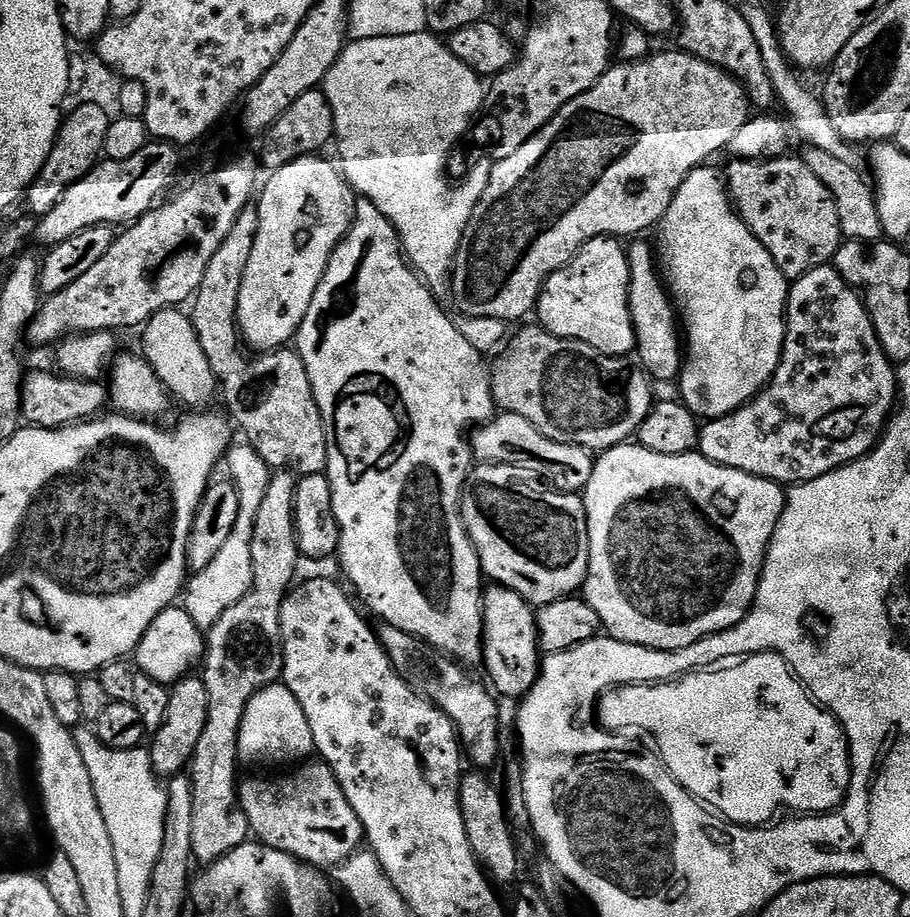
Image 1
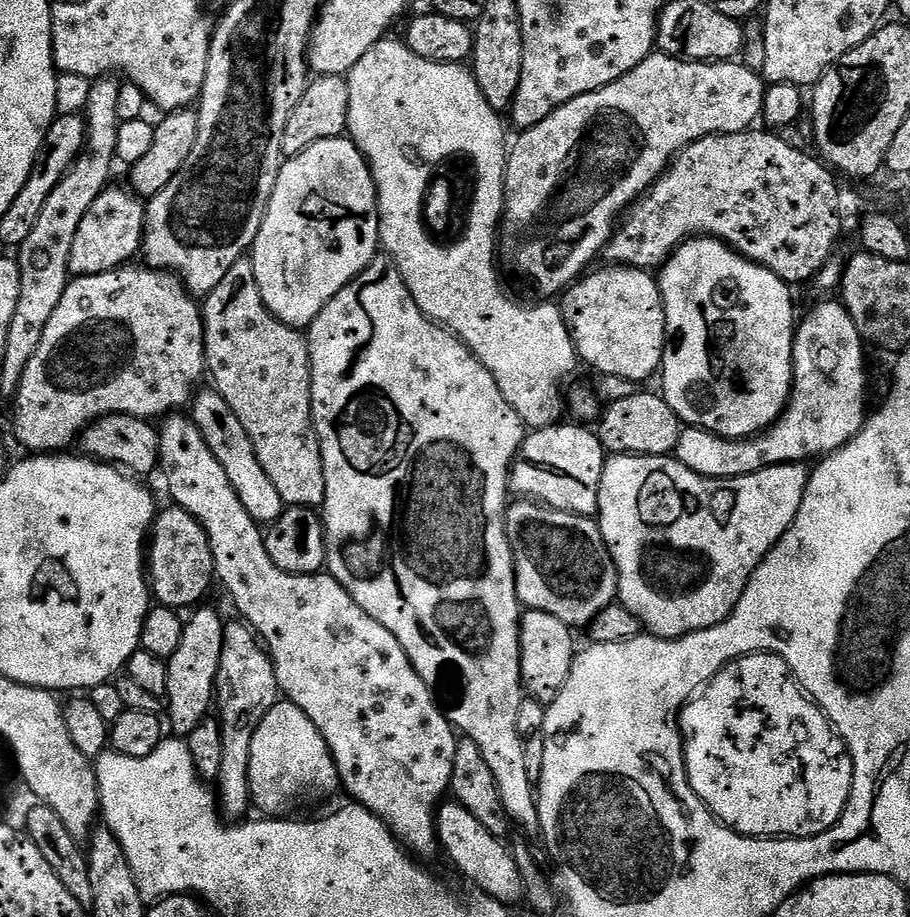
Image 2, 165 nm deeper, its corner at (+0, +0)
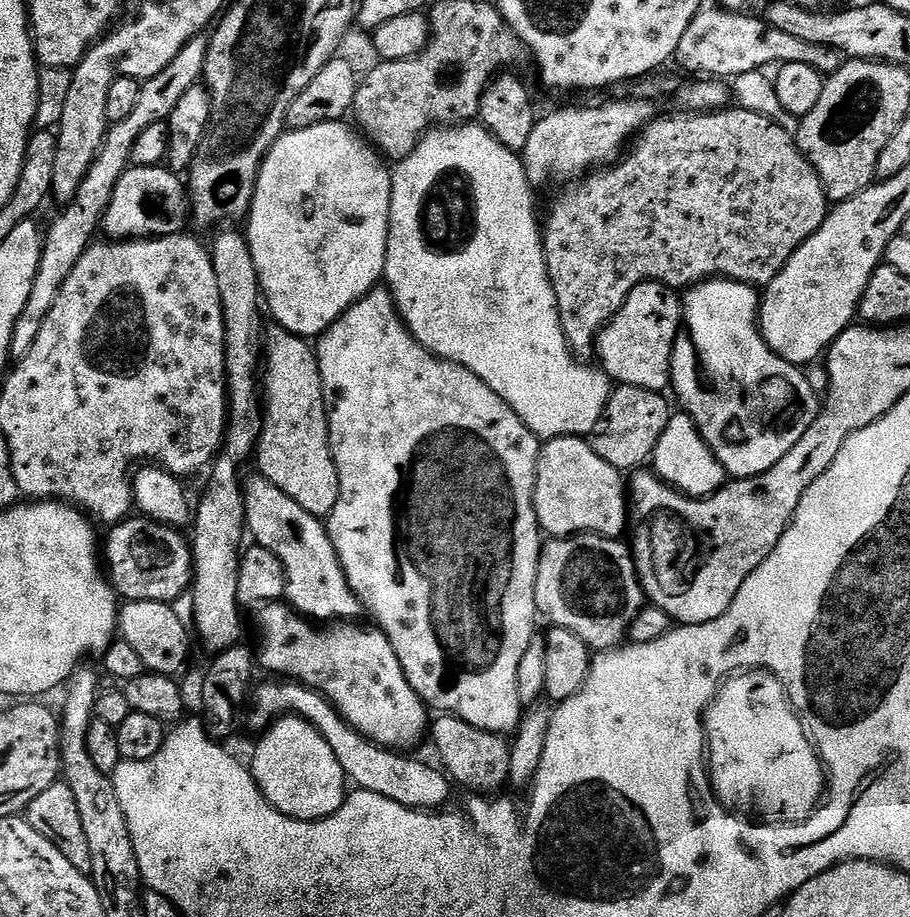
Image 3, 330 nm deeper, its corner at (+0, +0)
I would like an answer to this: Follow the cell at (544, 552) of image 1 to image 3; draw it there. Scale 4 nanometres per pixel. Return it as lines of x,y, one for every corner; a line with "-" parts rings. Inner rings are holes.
591,534
549,539
540,550
536,606
549,625
578,634
589,649
621,647
629,639
632,623
646,606
631,547
620,538

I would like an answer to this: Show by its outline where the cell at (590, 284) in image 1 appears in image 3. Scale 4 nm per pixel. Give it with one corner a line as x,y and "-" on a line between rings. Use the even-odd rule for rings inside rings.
653,280
634,286
626,298
626,302
614,314
610,323
605,324
596,341
599,367
612,377
617,385
629,384
645,388
651,392
664,392
672,382
672,348
676,344
676,335
682,327
682,300
677,289
668,288

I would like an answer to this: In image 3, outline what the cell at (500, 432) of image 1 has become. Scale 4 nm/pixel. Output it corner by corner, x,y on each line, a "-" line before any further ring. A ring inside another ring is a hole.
559,436
547,441
540,449
534,486
536,520
541,529
552,538
581,534
623,537
630,524
630,496
626,491
626,480
620,476
623,476
621,469
610,466
610,462
598,458
587,439
578,436

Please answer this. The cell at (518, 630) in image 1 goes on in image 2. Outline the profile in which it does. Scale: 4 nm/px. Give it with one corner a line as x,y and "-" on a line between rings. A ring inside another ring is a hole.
533,608
520,613
520,679
525,693
547,706
570,678
572,663
578,651
573,629
562,618

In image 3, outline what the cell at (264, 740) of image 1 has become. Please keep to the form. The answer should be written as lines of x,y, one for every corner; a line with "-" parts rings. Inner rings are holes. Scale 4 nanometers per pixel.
282,716
268,725
250,759
250,771
260,792
292,820
321,820
344,805
346,777
342,762
334,758
330,742
301,716

